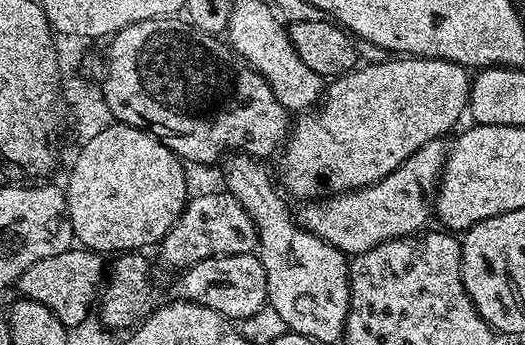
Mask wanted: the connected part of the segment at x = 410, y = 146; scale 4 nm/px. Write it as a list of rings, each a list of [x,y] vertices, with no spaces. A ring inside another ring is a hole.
[[[384,59],[388,60],[381,64],[365,63],[345,76],[335,77],[327,85],[322,97],[324,108],[317,107],[315,111],[309,110],[295,117],[294,127],[278,156],[278,180],[282,188],[284,183],[283,191],[289,197],[297,196],[297,201],[307,202],[329,194],[352,192],[356,188],[377,184],[386,178],[386,174],[398,170],[398,166],[402,166],[410,154],[422,150],[426,142],[447,137],[447,132],[459,122],[460,115],[465,115],[468,91],[472,88],[469,69],[449,60]]]

